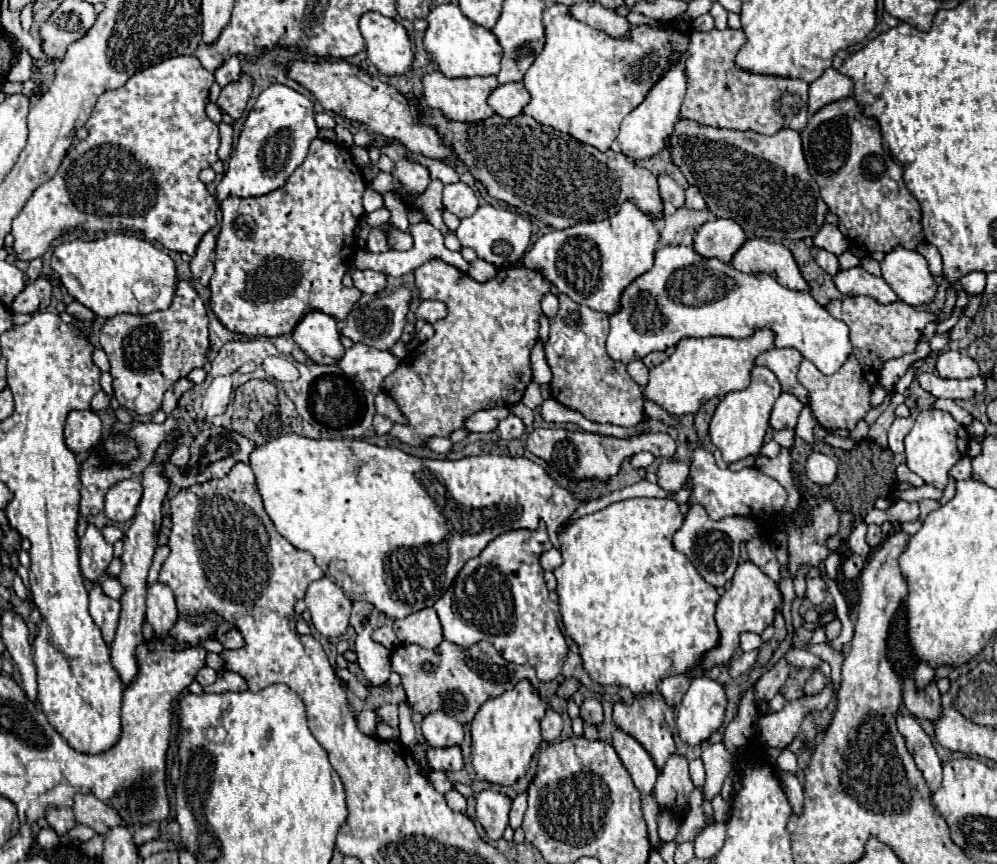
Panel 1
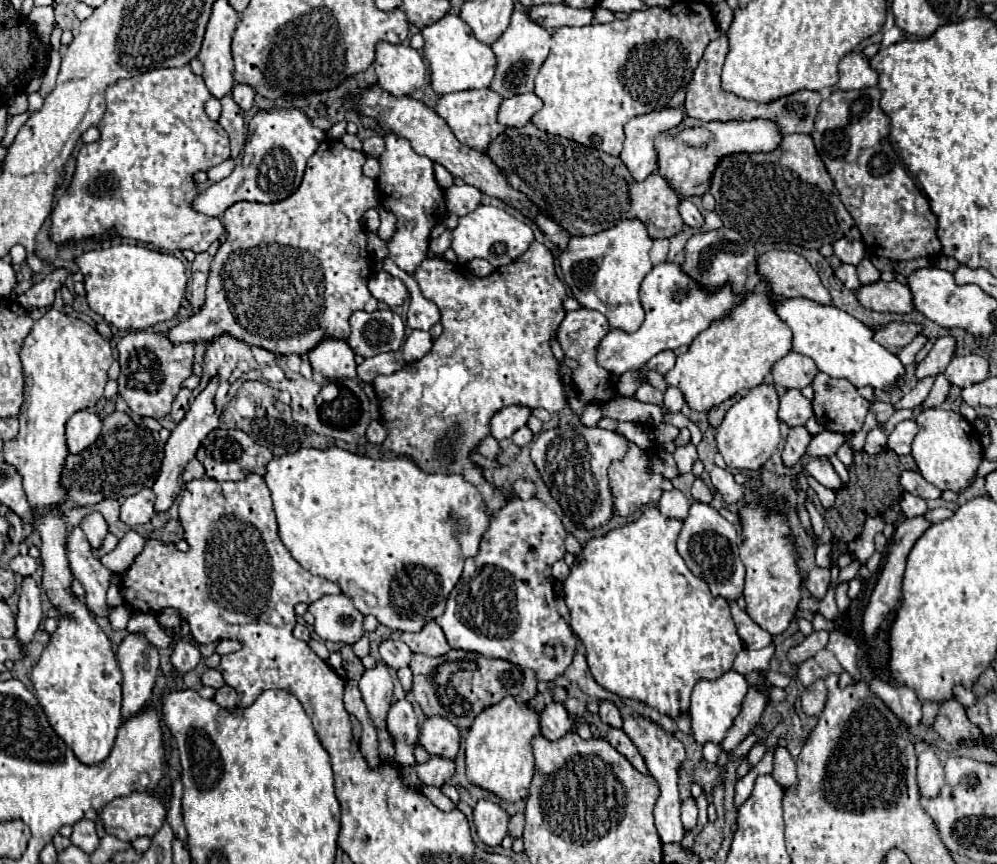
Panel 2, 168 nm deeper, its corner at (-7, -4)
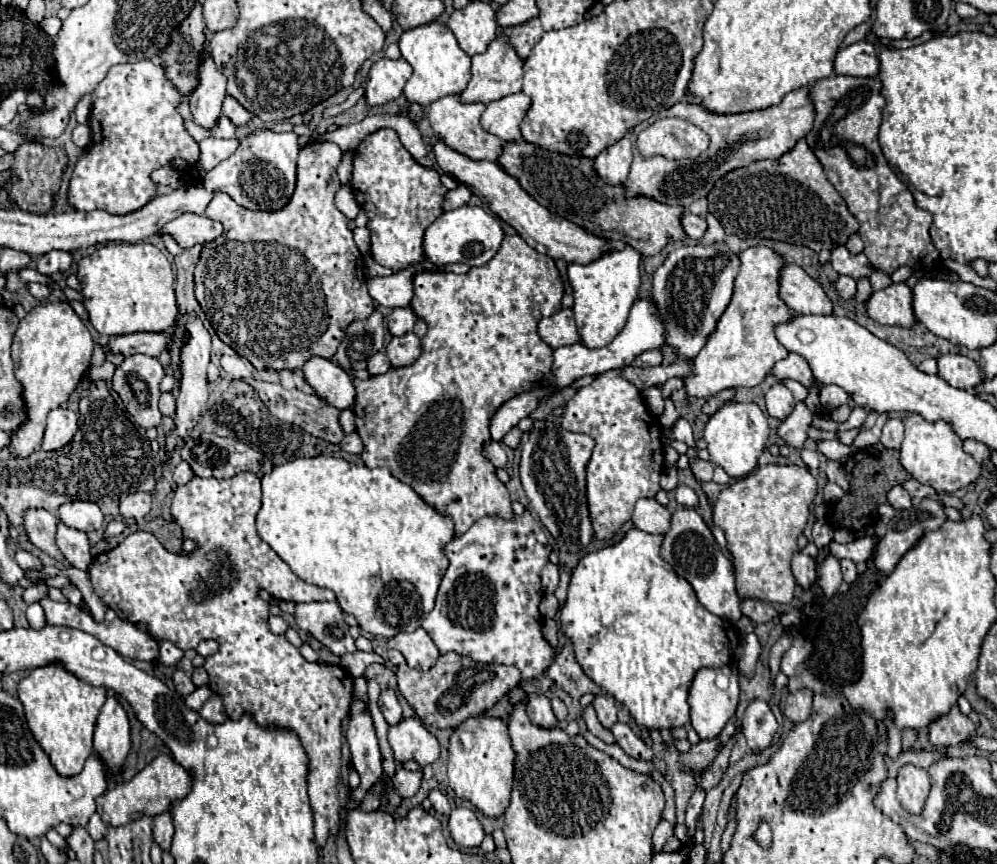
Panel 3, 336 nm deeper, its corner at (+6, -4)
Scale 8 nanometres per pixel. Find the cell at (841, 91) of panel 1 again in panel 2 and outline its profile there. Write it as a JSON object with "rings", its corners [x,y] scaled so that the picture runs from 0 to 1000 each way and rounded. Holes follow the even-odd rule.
{"rings":[[[852,61],[842,71],[842,96],[838,103],[866,103],[880,98],[880,82],[872,75],[872,68],[864,61]]]}

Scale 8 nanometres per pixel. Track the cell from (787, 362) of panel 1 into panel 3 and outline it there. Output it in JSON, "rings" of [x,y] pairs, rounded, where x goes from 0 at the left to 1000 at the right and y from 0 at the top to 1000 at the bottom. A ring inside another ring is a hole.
{"rings":[[[792,409],[788,416],[780,418],[774,429],[772,429],[780,441],[788,441],[788,439],[796,439],[796,441],[802,441],[806,448],[812,450],[812,457],[810,457],[810,471],[816,473],[816,478],[823,475],[823,466],[821,462],[821,453],[818,447],[818,440],[814,436],[814,429],[812,429],[812,422],[808,420],[806,413],[798,411],[798,409]]]}

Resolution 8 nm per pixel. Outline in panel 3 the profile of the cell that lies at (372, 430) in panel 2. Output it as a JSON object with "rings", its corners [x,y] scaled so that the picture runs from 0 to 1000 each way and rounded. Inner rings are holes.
{"rings":[[[357,499],[349,501],[349,503],[343,508],[341,517],[343,517],[345,522],[349,522],[349,524],[363,524],[363,520],[365,520],[365,515],[363,515],[363,508],[359,506],[359,501],[357,501]]]}

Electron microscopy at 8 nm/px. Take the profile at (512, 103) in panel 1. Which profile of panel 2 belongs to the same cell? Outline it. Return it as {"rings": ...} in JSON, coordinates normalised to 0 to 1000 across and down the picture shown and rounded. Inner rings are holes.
{"rings":[[[525,108],[505,115],[501,126],[501,142],[507,147],[525,147],[545,124],[545,117],[537,108]]]}

